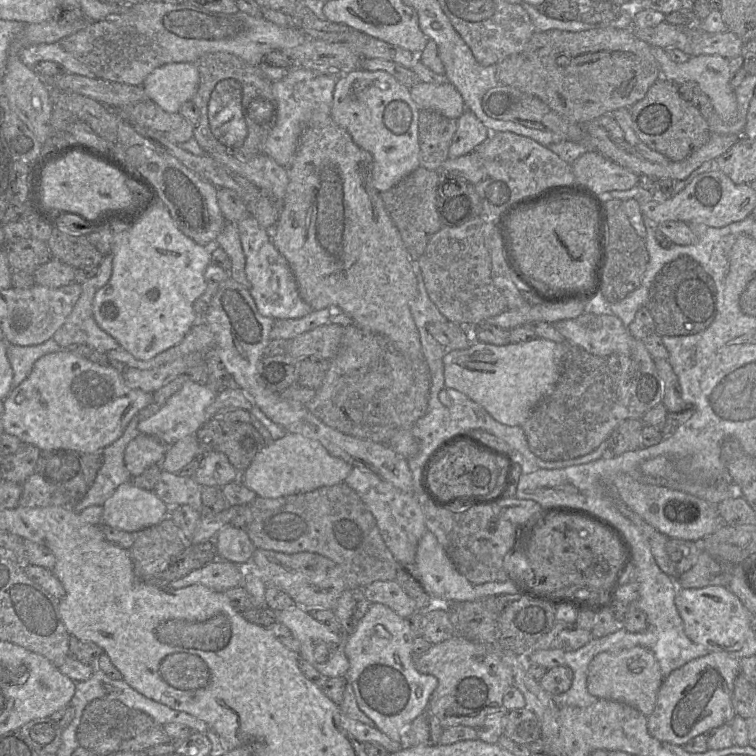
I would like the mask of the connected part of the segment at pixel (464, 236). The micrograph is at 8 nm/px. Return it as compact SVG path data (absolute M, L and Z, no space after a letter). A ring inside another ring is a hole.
M481 215L460 226L442 226L430 238L424 253L417 260L430 299L448 321L459 326L474 327L507 309L505 297L494 285L491 278L491 257L484 241L484 224L486 219L492 218Z

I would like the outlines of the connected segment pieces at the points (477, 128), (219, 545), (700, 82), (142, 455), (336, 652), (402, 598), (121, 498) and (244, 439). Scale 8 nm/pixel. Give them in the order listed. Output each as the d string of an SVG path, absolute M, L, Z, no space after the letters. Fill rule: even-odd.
M469 110L457 120L457 130L452 138L448 158L456 159L467 155L484 143L491 135L487 129Z
M228 525L217 533L214 542L219 560L226 560L242 567L250 567L256 547L246 529Z
M653 46L651 51L660 66L661 77L672 82L694 82L710 99L713 111L725 123L734 122L737 116L737 102L734 89L730 85L729 59L720 55L691 56L684 63L675 63L666 50Z
M140 433L125 448L125 466L132 477L136 477L148 467L160 464L167 448L158 438Z
M301 607L281 610L277 613L278 622L285 625L300 643L298 655L308 661L321 674L328 678L345 676L349 670L349 661L344 652L345 637L341 633L334 633L313 618L311 613Z
M395 580L375 581L363 588L363 591L366 599L371 604L384 604L402 618L407 618L417 611L415 602Z
M123 483L103 505L102 524L127 532L139 532L160 523L169 515L168 507L154 491L135 487L132 483Z
M221 417L208 419L196 432L202 454L220 452L243 472L266 444L251 422L225 421Z

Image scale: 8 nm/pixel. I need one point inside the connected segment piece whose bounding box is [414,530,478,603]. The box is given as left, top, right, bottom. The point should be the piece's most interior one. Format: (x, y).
(443, 582)

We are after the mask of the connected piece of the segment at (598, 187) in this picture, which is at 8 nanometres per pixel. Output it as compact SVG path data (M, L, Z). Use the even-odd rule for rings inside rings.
M589 150L572 164L575 182L569 186L584 187L599 196L611 191L629 190L639 183L639 176L613 162L596 150Z

